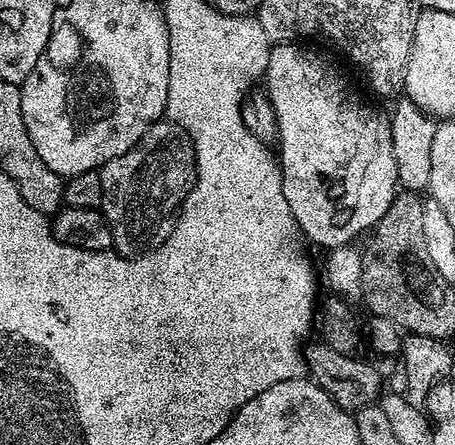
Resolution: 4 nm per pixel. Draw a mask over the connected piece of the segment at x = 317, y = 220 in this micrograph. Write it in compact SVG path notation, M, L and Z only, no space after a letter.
M295 41L272 46L265 76L265 93L270 96L277 117L277 162L283 169L283 192L295 224L317 246L342 249L354 244L362 231L367 233L374 229L381 217L385 217L385 209L389 209L397 194L399 178L397 161L393 161L391 121L377 108L359 103L346 77L335 71L334 65L327 63L325 56L307 47L310 46Z

